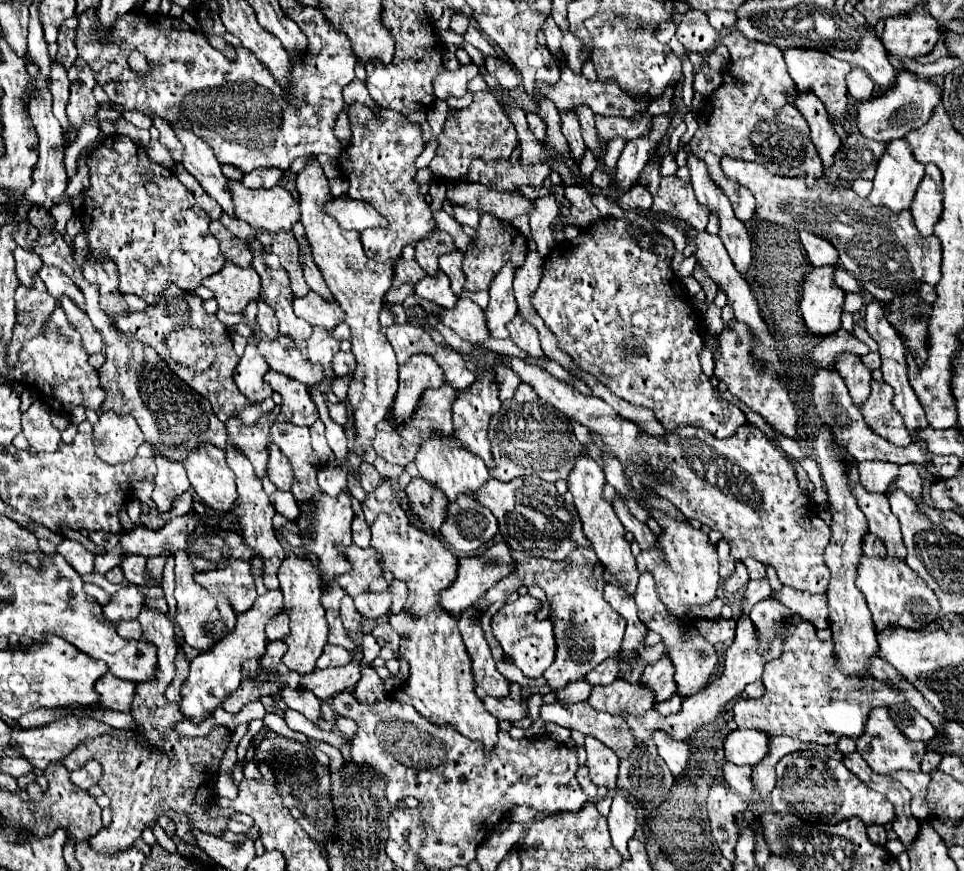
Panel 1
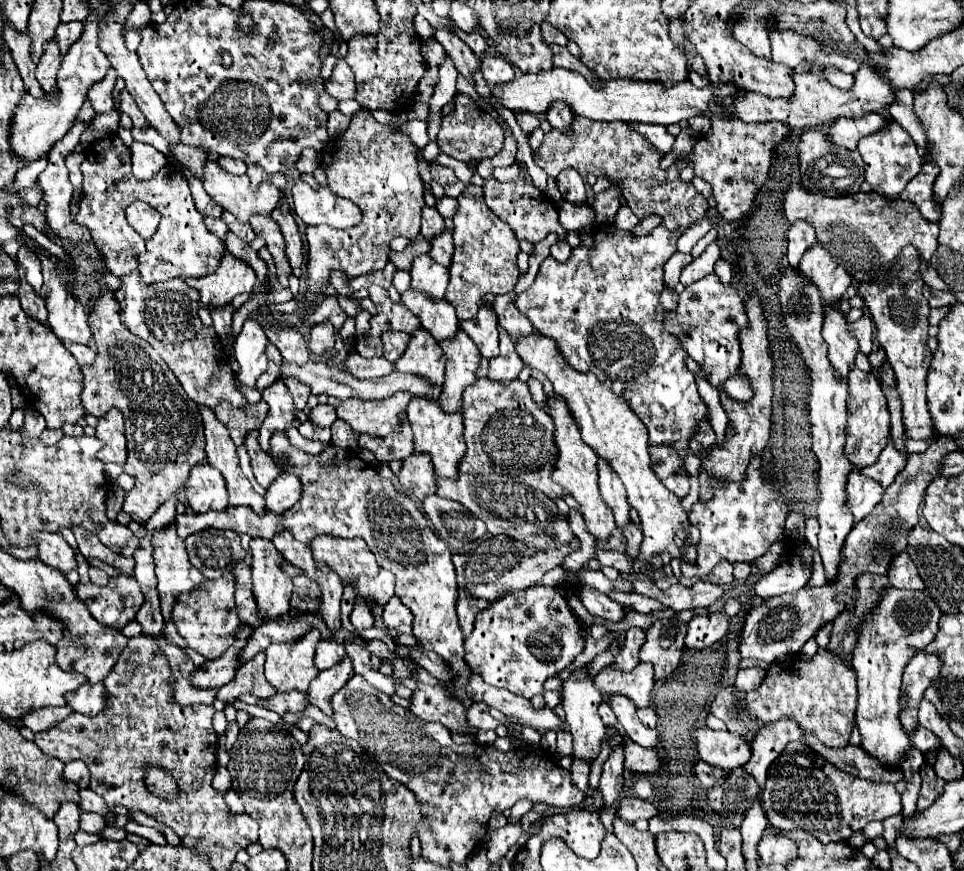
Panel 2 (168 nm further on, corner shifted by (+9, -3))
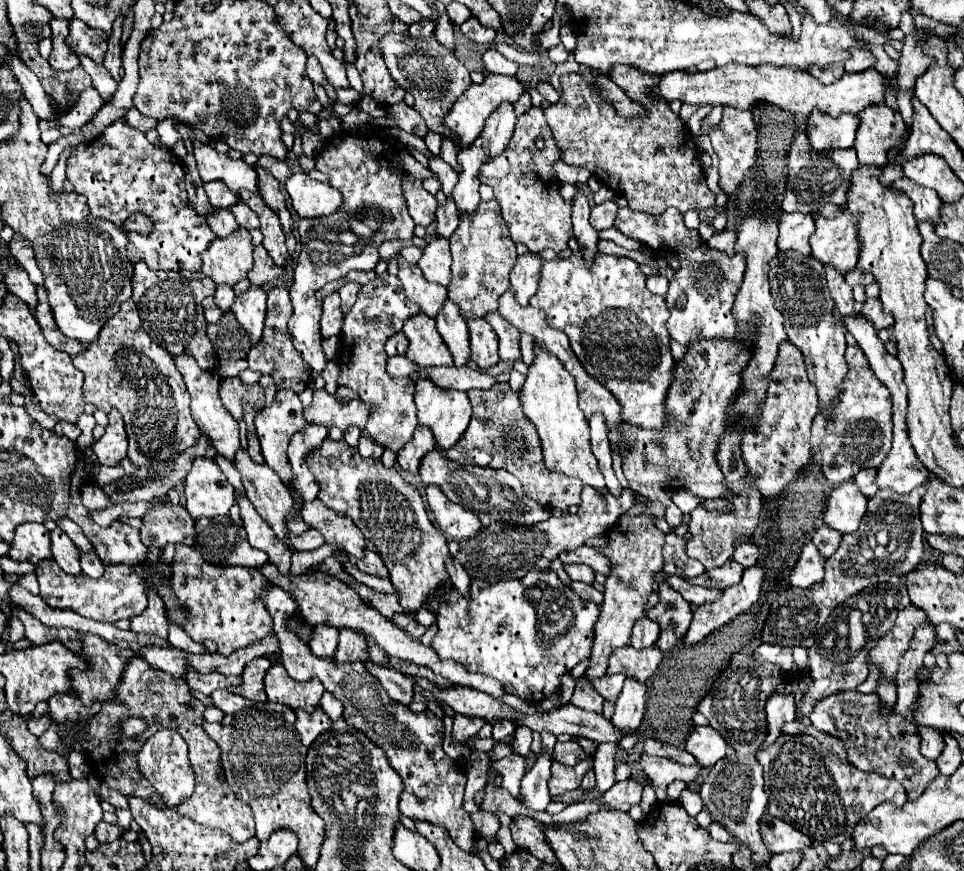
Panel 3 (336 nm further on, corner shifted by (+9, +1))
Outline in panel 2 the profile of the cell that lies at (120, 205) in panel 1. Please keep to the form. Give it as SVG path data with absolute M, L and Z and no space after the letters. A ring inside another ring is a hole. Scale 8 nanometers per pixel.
M109 136L85 150L81 172L83 196L75 222L91 232L103 256L103 262L113 276L123 278L125 274L139 270L141 280L145 284L151 284L171 278L201 278L215 272L219 260L223 258L225 246L223 242L219 242L219 238L215 238L215 234L205 228L205 218L195 210L187 178L181 170L179 178L171 178L175 172L171 170L171 166L167 166L157 176L141 182L131 174L129 148L117 136ZM135 200L151 204L161 214L161 224L151 238L153 242L143 240L125 220L125 208Z

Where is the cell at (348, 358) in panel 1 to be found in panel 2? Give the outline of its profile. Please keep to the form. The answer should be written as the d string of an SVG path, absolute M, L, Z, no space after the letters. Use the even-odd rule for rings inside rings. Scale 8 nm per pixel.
M351 352L347 358L345 358L345 364L343 368L347 372L351 372L355 378L375 378L375 376L387 376L393 372L393 364L379 356L379 358L363 358L359 356L357 352Z

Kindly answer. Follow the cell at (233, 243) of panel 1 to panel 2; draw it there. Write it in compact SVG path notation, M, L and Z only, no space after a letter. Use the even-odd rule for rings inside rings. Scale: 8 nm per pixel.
M205 218L205 224L208 230L211 230L219 240L225 240L225 236L227 236L227 224L223 222L220 218L217 219L211 219L211 218Z

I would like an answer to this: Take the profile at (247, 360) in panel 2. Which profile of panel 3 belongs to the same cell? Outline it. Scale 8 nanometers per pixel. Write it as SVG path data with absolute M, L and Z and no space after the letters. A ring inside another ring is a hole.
M249 286L247 292L239 294L231 304L231 312L239 320L239 324L249 332L251 344L257 344L263 336L263 322L265 322L265 306L267 294L261 286Z

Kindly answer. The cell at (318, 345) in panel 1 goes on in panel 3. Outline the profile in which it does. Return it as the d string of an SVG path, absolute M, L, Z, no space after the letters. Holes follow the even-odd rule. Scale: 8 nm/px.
M333 292L323 298L323 316L321 316L321 336L337 336L341 334L343 326L343 312L341 312L341 300L339 294Z

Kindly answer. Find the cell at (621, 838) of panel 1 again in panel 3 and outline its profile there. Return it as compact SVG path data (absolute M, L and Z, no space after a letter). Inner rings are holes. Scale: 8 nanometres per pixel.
M627 678L615 702L615 714L611 722L619 728L637 730L645 714L645 702L647 702L645 694L647 694L647 684L639 684L637 680Z

